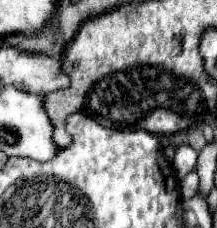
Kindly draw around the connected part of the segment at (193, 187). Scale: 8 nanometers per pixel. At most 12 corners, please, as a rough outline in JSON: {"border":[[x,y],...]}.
{"border":[[193,170],[181,180],[179,192],[183,198],[191,198],[197,192],[197,172]]}

